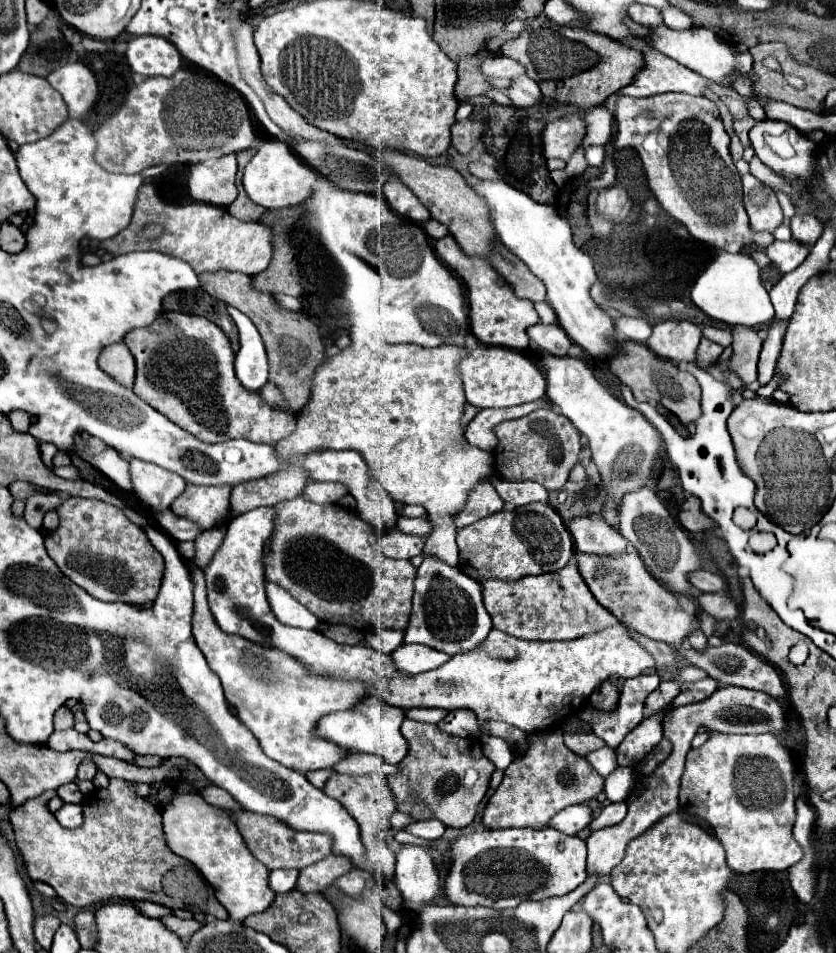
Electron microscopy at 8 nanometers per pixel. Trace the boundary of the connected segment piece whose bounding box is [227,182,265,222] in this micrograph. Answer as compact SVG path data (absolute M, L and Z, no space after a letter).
M239 182L239 186L237 186L237 190L239 190L239 196L237 196L237 200L227 208L229 210L229 214L233 214L235 218L241 218L241 220L247 220L247 222L255 222L255 220L259 220L259 216L265 212L261 206L257 206L257 204L253 204L253 202L249 202L249 198L247 198L247 194L245 194L245 190L243 190L243 186L241 186L241 182Z

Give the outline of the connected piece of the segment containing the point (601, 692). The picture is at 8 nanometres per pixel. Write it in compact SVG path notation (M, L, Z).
M603 682L597 690L593 690L593 694L589 696L589 702L599 708L599 710L613 710L619 698L619 688L613 682Z

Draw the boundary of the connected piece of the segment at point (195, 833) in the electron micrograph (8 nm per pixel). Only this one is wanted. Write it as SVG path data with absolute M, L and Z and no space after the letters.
M175 792L173 800L161 808L161 814L167 846L197 866L197 870L213 886L217 900L229 912L229 918L241 922L251 914L265 912L273 904L275 892L283 894L295 888L299 870L276 869L269 874L269 870L253 854L249 854L249 848L243 842L235 822L231 822L219 808L209 806L199 794Z

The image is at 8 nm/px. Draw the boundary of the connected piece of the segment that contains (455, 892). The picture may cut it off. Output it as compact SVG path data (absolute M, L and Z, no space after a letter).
M553 828L545 830L485 830L463 834L449 846L451 866L443 882L443 896L451 904L487 906L495 910L517 908L525 900L563 896L585 882L585 842Z

